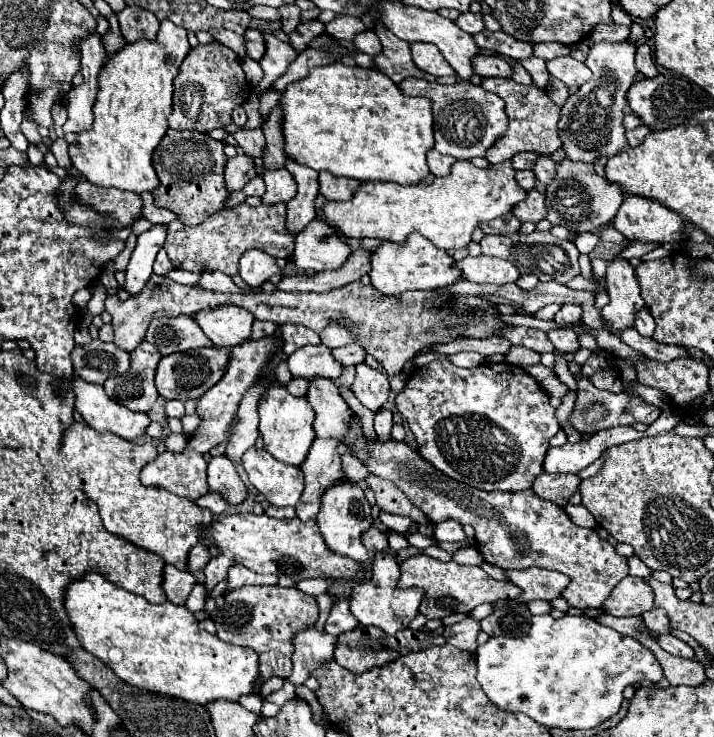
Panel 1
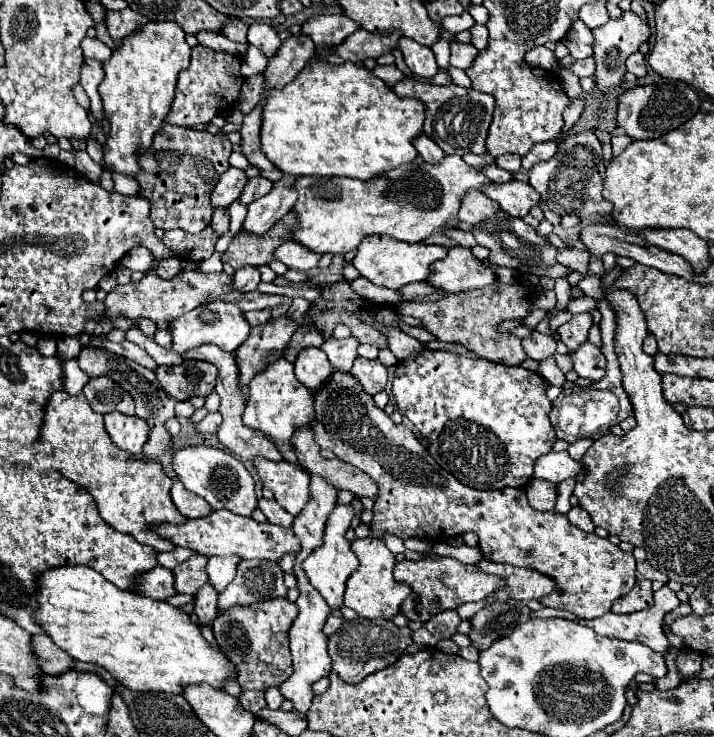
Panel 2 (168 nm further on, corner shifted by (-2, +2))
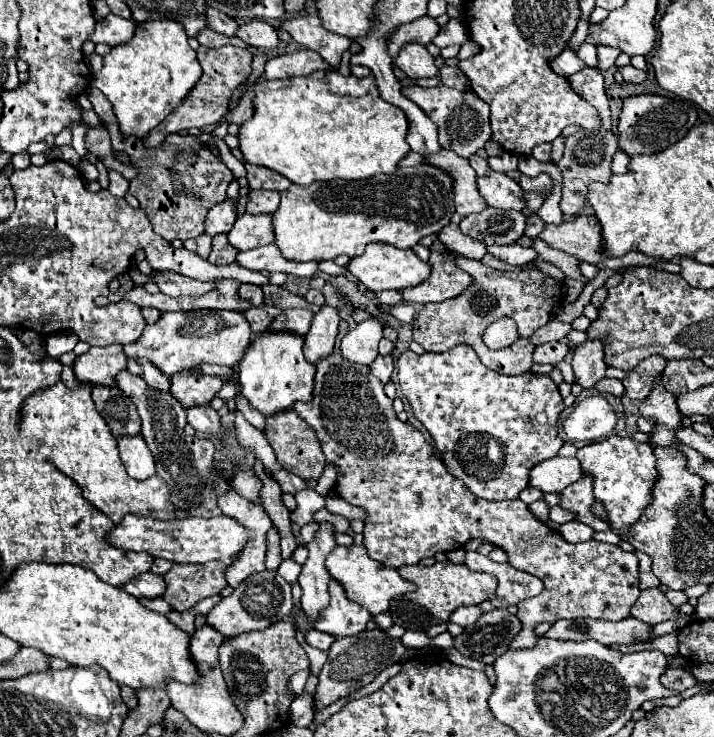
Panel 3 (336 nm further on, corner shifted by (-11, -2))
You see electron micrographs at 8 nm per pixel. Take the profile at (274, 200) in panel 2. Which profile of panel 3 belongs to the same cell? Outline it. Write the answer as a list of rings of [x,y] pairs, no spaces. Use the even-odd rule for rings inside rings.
[[[239,215],[233,229],[227,233],[227,239],[237,251],[249,251],[273,243],[271,215]]]

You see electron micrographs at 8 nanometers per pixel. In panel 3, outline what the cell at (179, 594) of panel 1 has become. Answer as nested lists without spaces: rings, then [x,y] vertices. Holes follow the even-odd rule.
[[[147,571],[147,573],[131,579],[131,583],[123,583],[121,589],[137,599],[139,597],[161,597],[165,591],[165,581],[161,575]]]

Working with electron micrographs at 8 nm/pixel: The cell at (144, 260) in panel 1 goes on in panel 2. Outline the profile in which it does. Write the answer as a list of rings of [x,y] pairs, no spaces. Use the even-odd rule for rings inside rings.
[[[136,245],[122,257],[122,265],[130,271],[148,273],[152,269],[152,263],[154,263],[154,253],[150,253],[150,249],[146,249],[144,245]]]

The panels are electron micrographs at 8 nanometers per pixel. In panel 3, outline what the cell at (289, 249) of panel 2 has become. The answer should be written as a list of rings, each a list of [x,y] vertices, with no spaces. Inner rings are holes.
[[[265,245],[259,249],[237,253],[235,263],[245,269],[251,269],[251,271],[269,271],[269,273],[281,271],[281,273],[297,275],[297,277],[313,277],[317,271],[317,265],[319,265],[315,261],[309,261],[309,263],[287,261],[275,245]]]

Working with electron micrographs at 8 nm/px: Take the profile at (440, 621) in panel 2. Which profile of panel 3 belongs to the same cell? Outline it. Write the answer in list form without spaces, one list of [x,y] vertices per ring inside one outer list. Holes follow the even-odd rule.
[[[469,605],[469,607],[459,607],[453,611],[453,615],[449,617],[451,623],[457,623],[461,627],[467,627],[467,625],[473,625],[481,615],[481,609],[477,605]]]

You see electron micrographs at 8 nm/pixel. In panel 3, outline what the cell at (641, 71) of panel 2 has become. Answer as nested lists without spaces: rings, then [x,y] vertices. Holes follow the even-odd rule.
[[[633,65],[621,67],[621,69],[619,69],[619,73],[621,73],[621,77],[623,77],[623,81],[625,81],[625,83],[643,83],[643,81],[645,81],[645,77],[647,77],[647,73],[645,73],[645,71],[635,69]]]

